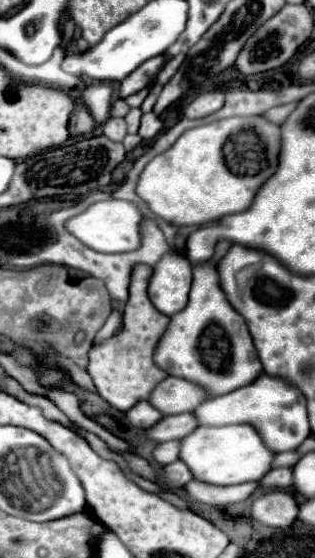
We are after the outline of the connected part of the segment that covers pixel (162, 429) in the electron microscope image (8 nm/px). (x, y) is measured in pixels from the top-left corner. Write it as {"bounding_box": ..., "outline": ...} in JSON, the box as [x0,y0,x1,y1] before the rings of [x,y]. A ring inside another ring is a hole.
{"bounding_box":[147,413,197,443],"outline":[[[181,413],[181,415],[169,415],[165,419],[161,419],[155,427],[147,429],[149,439],[157,441],[157,443],[165,443],[165,441],[173,441],[173,439],[183,439],[189,433],[193,433],[193,429],[197,429],[197,417],[195,413]]]}

